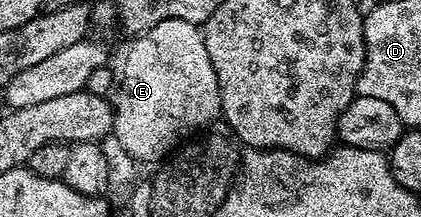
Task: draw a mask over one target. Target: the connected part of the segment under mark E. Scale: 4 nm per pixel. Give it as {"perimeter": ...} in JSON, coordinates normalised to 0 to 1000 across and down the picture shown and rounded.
{"perimeter":[[[399,88],[371,111],[356,143],[302,175],[299,194],[285,203],[276,235],[268,230],[261,272],[261,313],[273,346],[268,392],[268,636],[276,631],[283,668],[314,724],[328,742],[382,747],[397,728],[432,654],[454,636],[461,618],[477,608],[489,576],[499,571],[511,544],[525,535],[525,419],[518,401],[515,346],[508,341],[506,295],[499,286],[499,253],[492,249],[489,198],[482,138],[447,92]]]}

